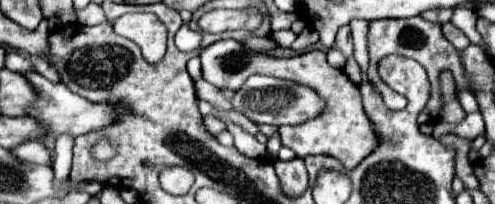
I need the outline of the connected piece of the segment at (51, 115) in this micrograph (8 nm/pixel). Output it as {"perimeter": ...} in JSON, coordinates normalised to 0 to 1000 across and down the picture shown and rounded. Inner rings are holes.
{"perimeter":[[[57,353],[48,373],[77,441],[77,500],[65,520],[61,559],[65,569],[77,559],[73,569],[77,598],[85,598],[85,618],[93,618],[93,637],[97,637],[93,676],[117,676],[129,647],[162,667],[162,657],[178,657],[178,647],[190,647],[190,637],[206,637],[210,618],[222,618],[238,588],[234,539],[242,520],[222,520],[214,500],[178,500],[174,480],[166,480],[158,461],[145,461],[129,412],[109,412],[101,392],[93,392],[89,373],[73,363],[73,353]]]}

